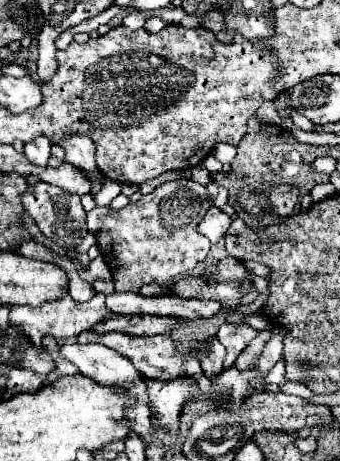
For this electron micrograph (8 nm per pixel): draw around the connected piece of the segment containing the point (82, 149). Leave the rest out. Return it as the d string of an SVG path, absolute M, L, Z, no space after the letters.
M74 132L74 134L58 140L56 144L66 150L66 158L64 158L66 162L72 162L74 166L80 166L82 170L88 170L90 178L100 176L100 172L96 168L96 160L94 160L94 144L92 144L88 134Z

